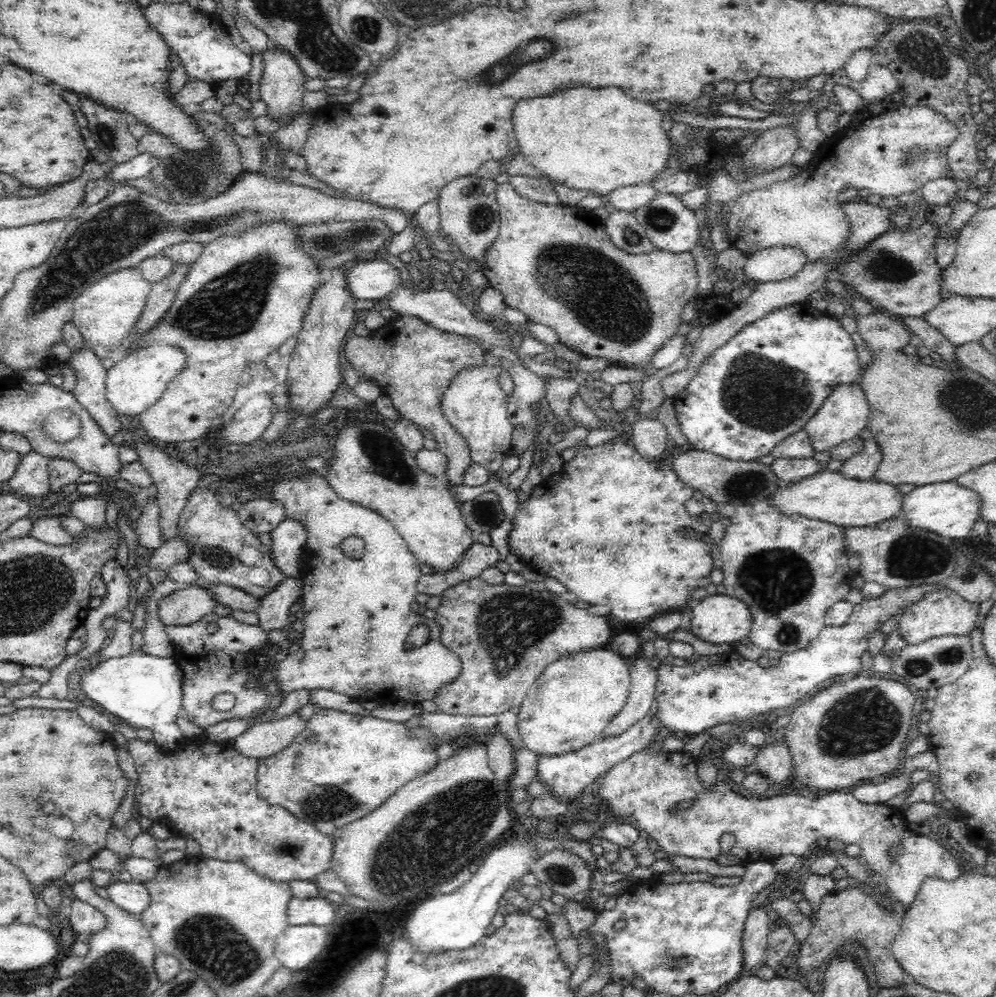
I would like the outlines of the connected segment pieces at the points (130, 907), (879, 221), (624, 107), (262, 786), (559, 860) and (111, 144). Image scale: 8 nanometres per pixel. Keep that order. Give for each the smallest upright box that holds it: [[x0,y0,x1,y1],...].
[[105,880,150,914],[840,199,894,252],[511,85,671,196],[256,708,437,836],[531,849,590,900],[79,96,138,164]]

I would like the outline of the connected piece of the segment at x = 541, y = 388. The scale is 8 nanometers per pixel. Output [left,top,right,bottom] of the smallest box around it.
[496,358,545,430]

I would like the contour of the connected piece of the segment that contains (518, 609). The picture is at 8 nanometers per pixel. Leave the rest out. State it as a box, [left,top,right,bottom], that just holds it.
[430,577,616,716]

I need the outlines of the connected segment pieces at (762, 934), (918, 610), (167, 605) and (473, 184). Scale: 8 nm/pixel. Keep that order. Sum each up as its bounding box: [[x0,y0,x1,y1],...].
[[734,909,770,980],[898,587,979,645],[158,581,220,627],[438,174,500,263]]

